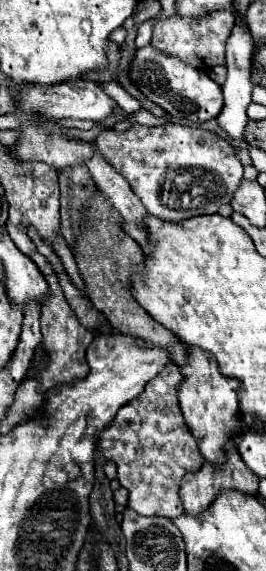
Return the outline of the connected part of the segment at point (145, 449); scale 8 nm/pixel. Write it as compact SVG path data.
M172 362L166 364L162 372L146 384L144 392L124 404L114 422L98 434L98 448L108 460L116 462L118 480L130 492L128 508L142 516L180 516L184 512L180 482L186 474L198 472L204 462L178 406L180 384L182 374L178 366Z

